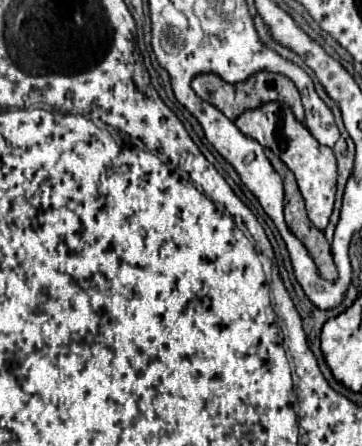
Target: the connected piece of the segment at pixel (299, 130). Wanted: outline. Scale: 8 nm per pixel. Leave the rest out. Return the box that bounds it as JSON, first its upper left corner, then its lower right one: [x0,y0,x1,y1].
[234,102,336,230]

